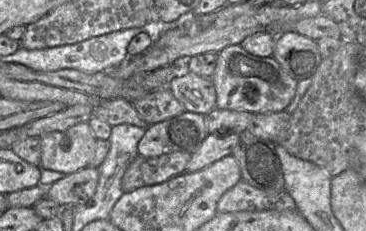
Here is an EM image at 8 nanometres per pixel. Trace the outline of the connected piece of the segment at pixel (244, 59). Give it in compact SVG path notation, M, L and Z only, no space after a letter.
M240 44L227 46L217 54L211 77L216 89L216 108L255 114L281 112L295 96L298 81L290 77L273 56L255 56Z

